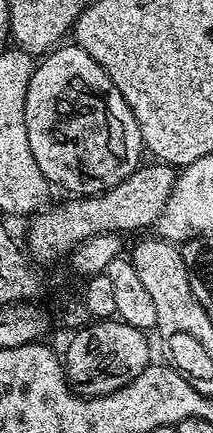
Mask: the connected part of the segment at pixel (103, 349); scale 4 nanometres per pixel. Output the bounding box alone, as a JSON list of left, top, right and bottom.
[64,320,151,398]

